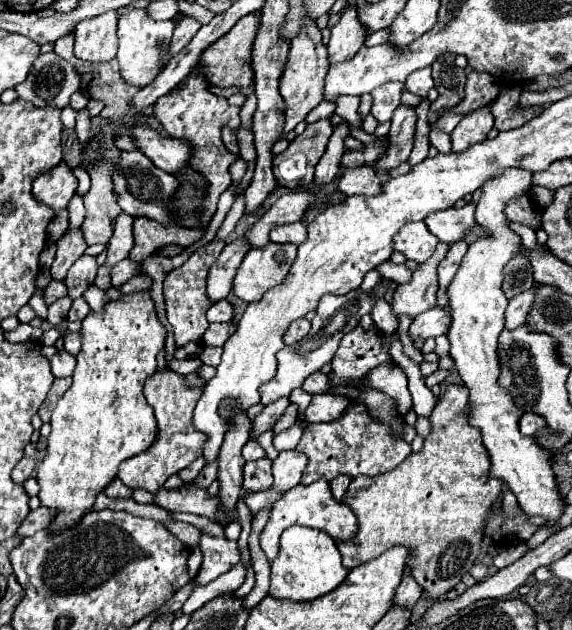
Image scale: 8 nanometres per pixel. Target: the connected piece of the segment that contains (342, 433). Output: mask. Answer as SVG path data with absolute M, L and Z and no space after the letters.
M352 403L348 409L344 409L340 419L336 419L336 421L310 423L304 429L296 451L304 453L308 457L308 465L302 473L302 485L310 485L318 479L332 481L338 475L374 477L378 473L392 471L396 465L400 465L400 461L404 457L410 455L410 445L404 439L392 435L390 425L376 421L368 413L364 403Z

